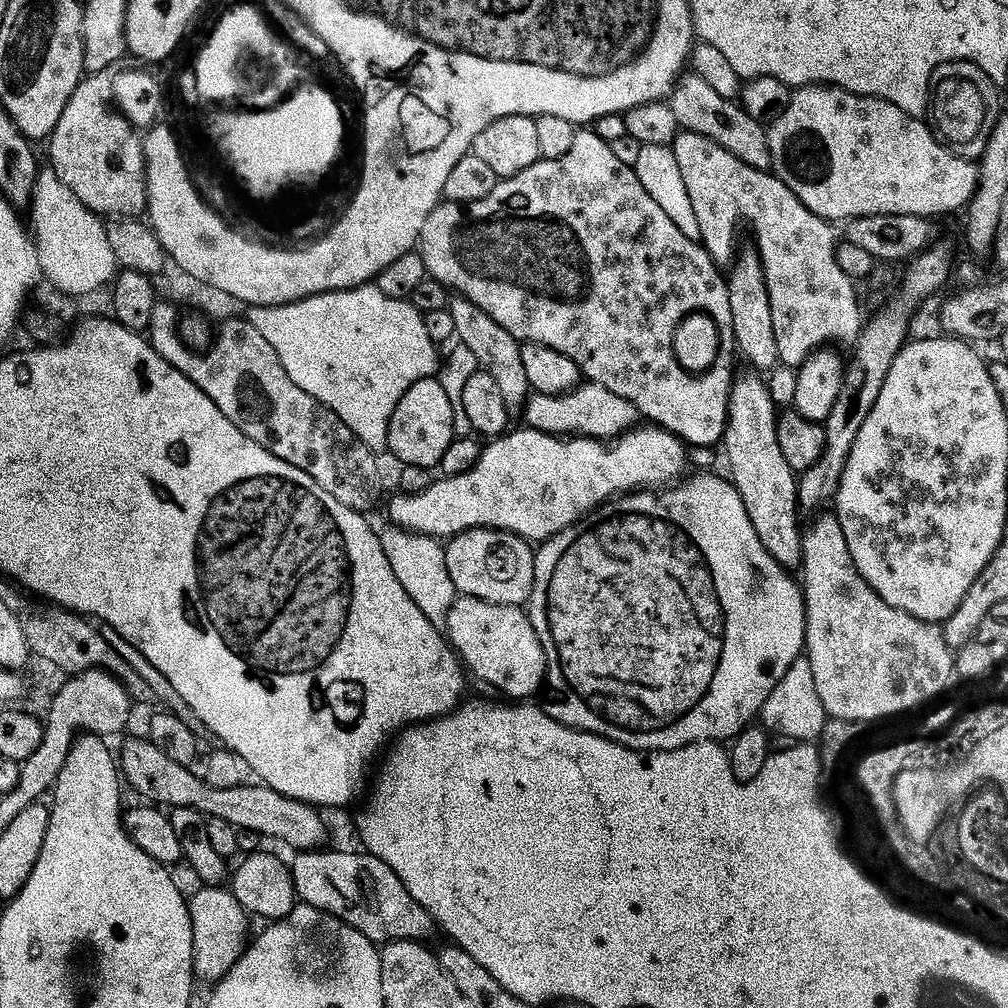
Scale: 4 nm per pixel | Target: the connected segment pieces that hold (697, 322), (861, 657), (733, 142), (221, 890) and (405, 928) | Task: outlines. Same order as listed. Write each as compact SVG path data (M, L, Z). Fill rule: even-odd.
M577 130L574 134L574 142L571 144L570 150L566 150L566 154L562 154L562 158L550 158L549 160L541 158L535 160L533 164L526 166L526 170L522 170L513 176L503 177L503 179L496 183L494 190L490 190L490 194L486 194L486 198L478 198L474 202L462 202L461 204L453 200L444 200L437 204L434 210L430 210L426 222L422 222L422 230L420 231L420 239L418 241L418 251L424 263L425 273L440 284L443 284L444 287L453 293L465 296L470 302L474 302L474 306L478 306L486 314L490 314L490 318L494 318L494 322L498 322L498 326L502 326L502 330L509 332L516 340L529 344L545 344L562 354L566 354L566 358L574 361L576 367L580 369L581 373L591 383L605 387L606 390L613 391L614 394L628 399L636 407L636 411L641 417L649 416L652 419L649 421L653 425L662 427L667 432L673 432L674 435L679 436L684 441L685 445L692 446L692 444L697 444L700 448L706 447L707 444L719 445L728 422L728 396L732 392L732 381L734 379L734 371L732 372L732 352L734 356L734 353L737 351L734 330L732 329L728 286L725 277L722 275L721 269L713 264L710 254L705 250L704 245L699 240L686 238L686 234L682 234L682 230L678 230L678 226L674 226L674 222L670 222L670 217L662 211L662 206L658 206L658 202L654 202L654 198L650 198L650 194L646 194L646 186L642 186L642 182L638 182L635 167L629 161L627 164L622 157L616 156L615 150L616 148L611 143L600 138L593 130Z
M836 514L820 516L812 524L812 529L805 531L802 536L802 595L804 597L804 647L806 659L809 662L810 673L813 674L815 689L818 692L822 706L829 717L842 721L880 722L885 719L882 710L882 688L880 682L880 666L886 662L888 650L892 646L914 646L914 642L926 642L926 656L916 656L916 662L926 662L930 650L934 654L954 656L953 649L948 646L944 637L943 627L939 623L928 623L904 613L886 602L874 592L860 576L855 568L847 540L844 537L840 517Z
M688 70L681 75L668 93L666 103L670 106L674 118L678 118L683 131L702 134L718 142L724 150L730 150L734 158L746 162L746 166L771 169L772 159L765 125L752 118L736 100L722 98L722 94L716 93L703 78L698 78L696 72Z
M200 886L193 896L187 897L186 903L192 923L192 975L209 976L209 981L215 982L235 966L250 943L249 913L224 886Z
M300 850L295 853L296 856L290 860L292 869L292 881L296 887L297 897L303 903L314 906L323 912L329 912L334 918L354 926L366 938L370 938L373 944L383 946L390 940L418 940L423 941L424 936L434 932L434 921L428 911L414 898L410 898L410 890L402 886L402 878L386 866L376 856L369 852L357 850L357 852L324 852L325 850Z

